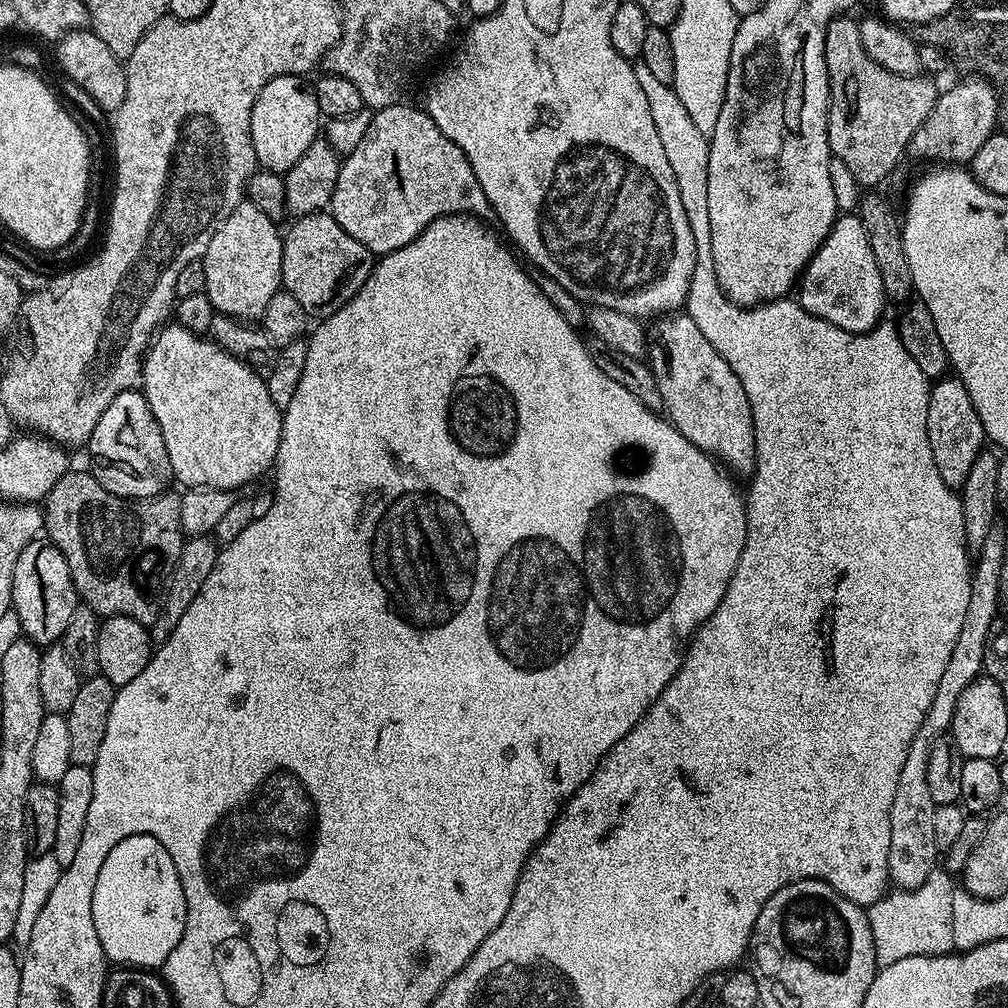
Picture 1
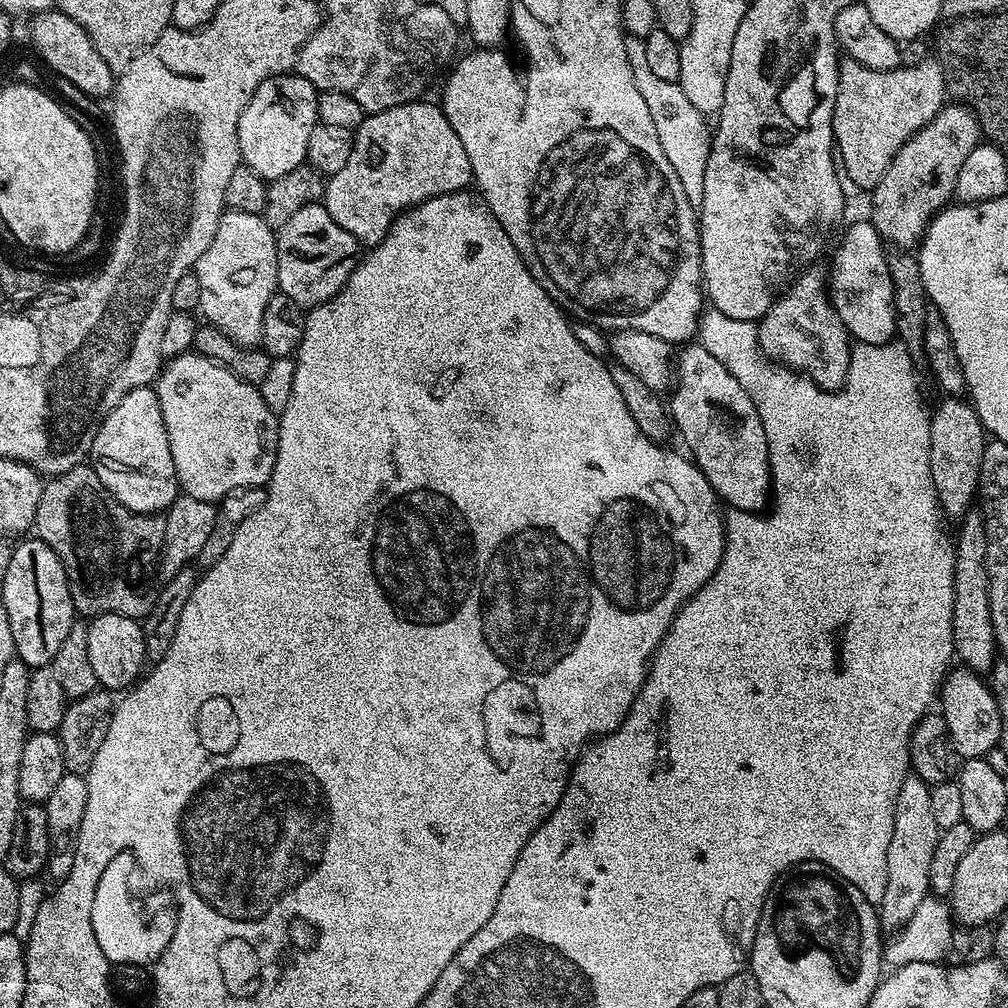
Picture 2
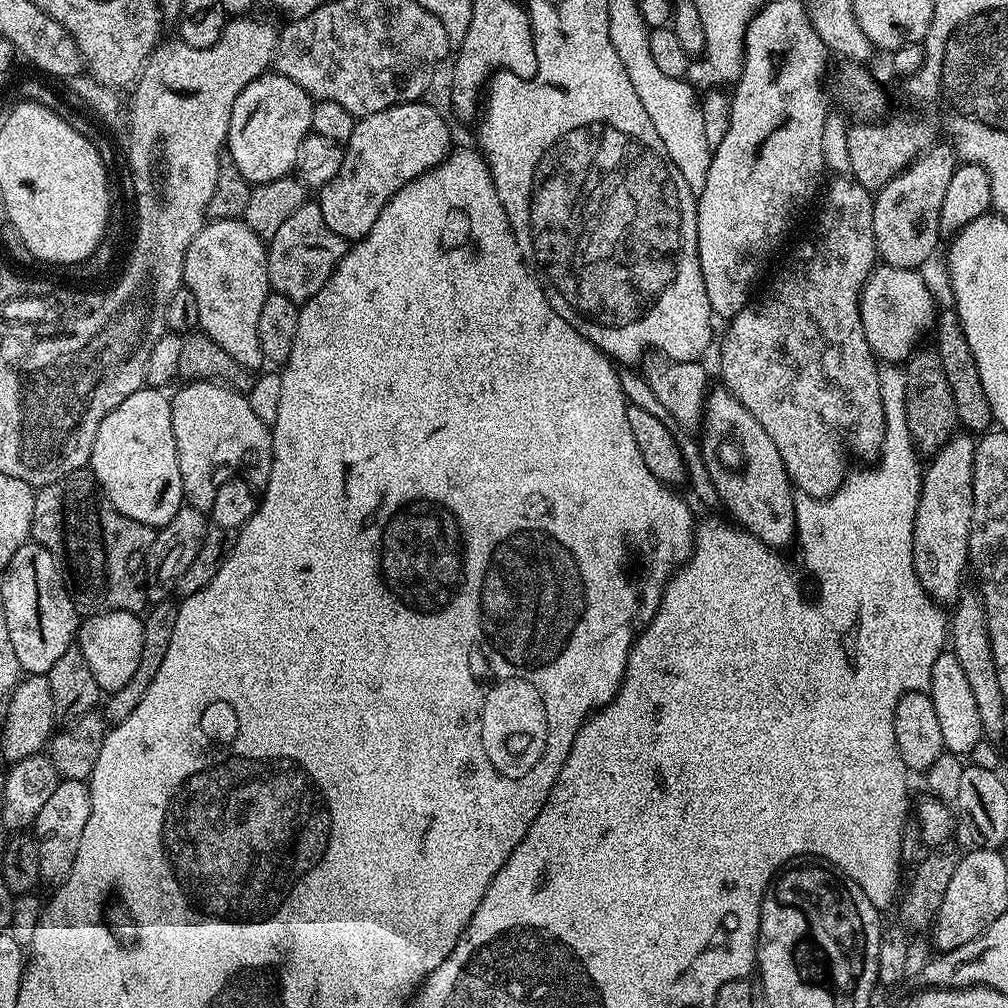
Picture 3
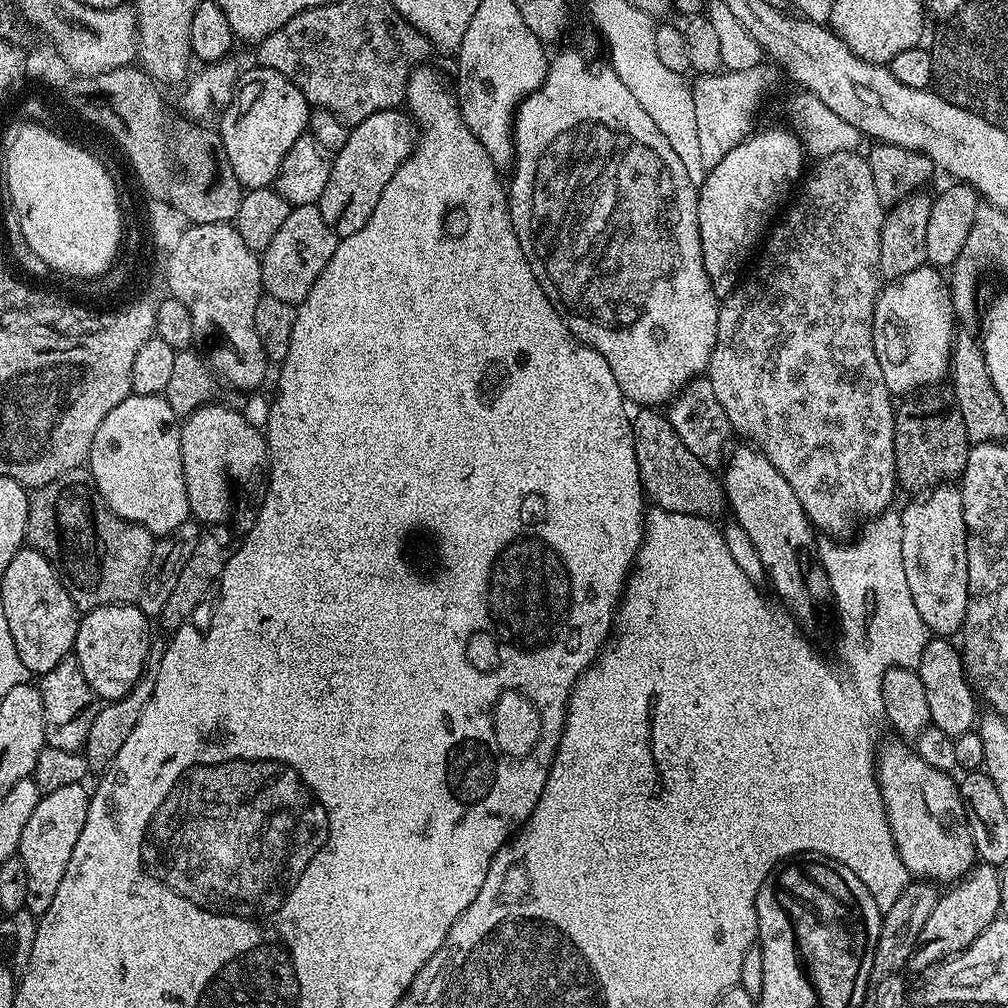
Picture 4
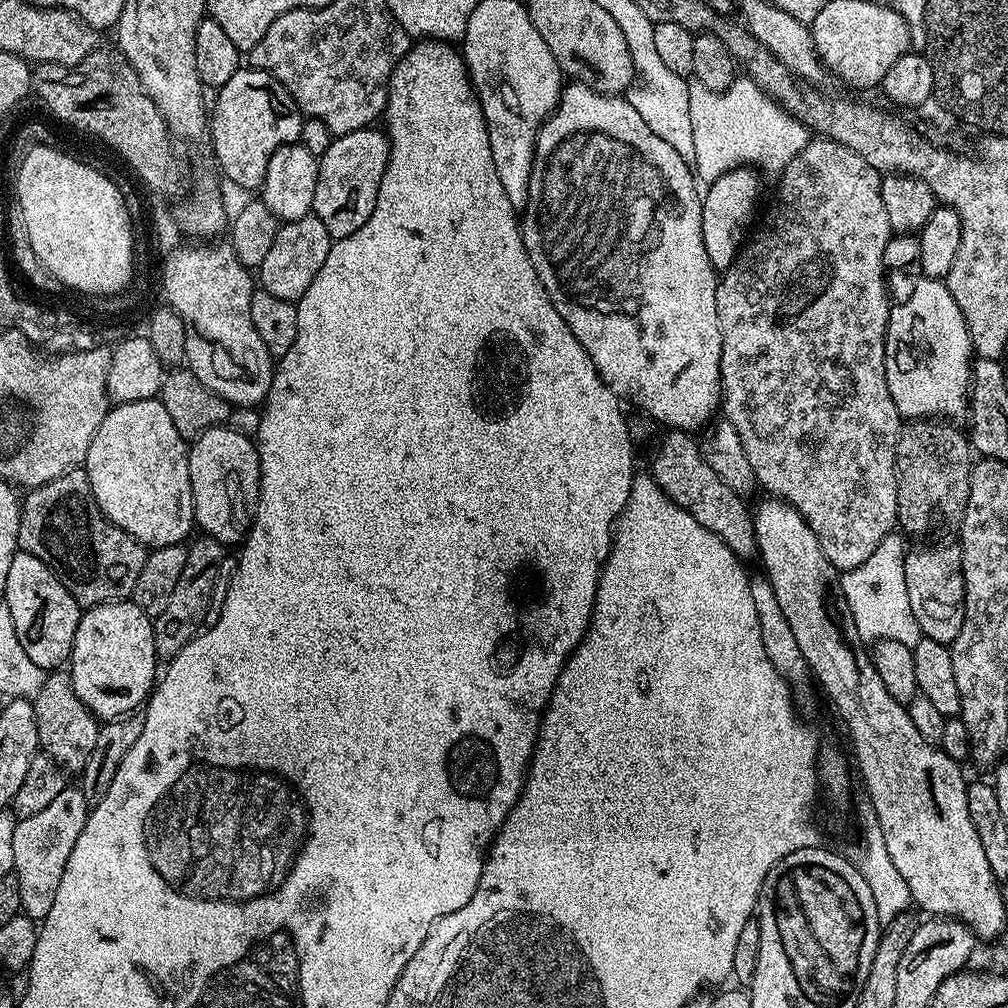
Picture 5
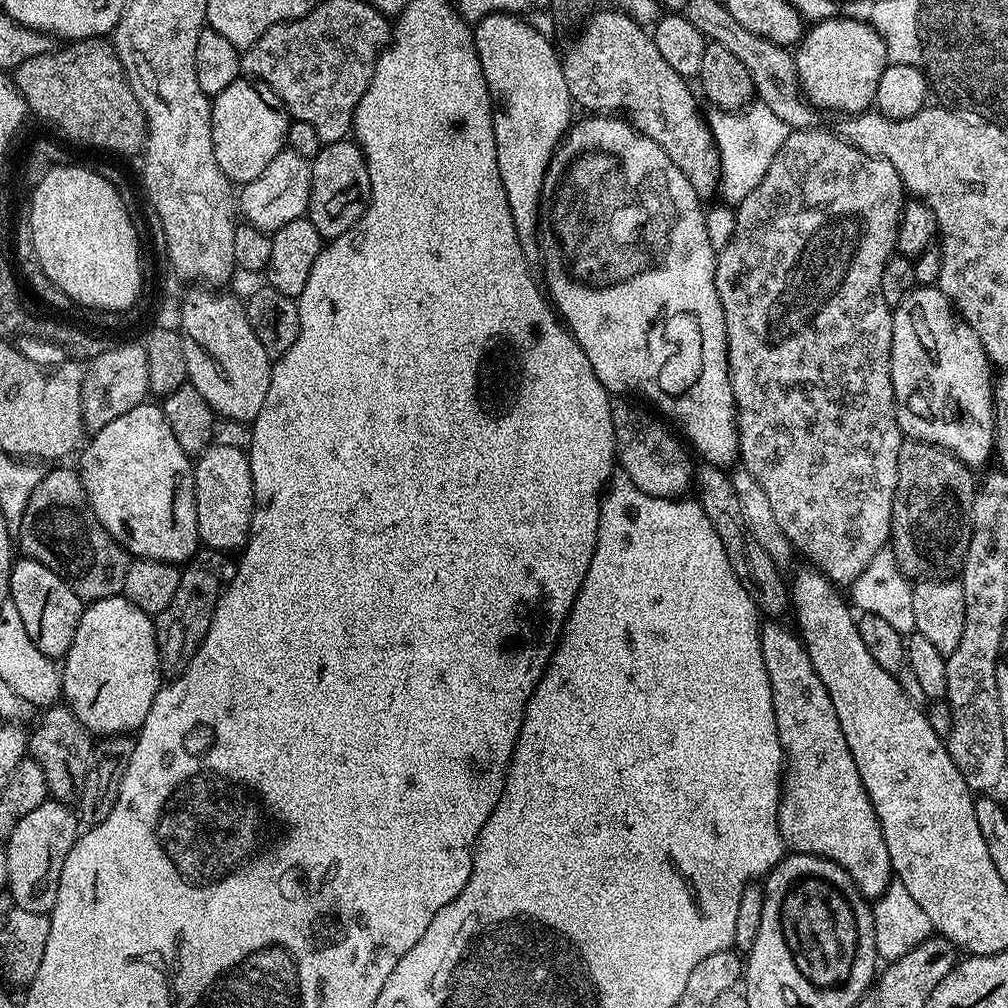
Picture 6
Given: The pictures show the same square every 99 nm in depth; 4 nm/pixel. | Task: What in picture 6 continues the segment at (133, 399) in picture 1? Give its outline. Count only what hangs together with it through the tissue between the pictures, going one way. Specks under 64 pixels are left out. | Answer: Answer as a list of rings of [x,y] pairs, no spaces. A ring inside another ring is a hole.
[[[145,402],[126,410],[122,418],[106,422],[102,430],[92,432],[86,447],[79,453],[78,471],[86,490],[86,498],[102,526],[133,557],[141,560],[161,560],[167,564],[183,565],[197,555],[201,547],[196,513],[196,487],[193,461],[178,446],[170,422],[166,422],[163,407]]]

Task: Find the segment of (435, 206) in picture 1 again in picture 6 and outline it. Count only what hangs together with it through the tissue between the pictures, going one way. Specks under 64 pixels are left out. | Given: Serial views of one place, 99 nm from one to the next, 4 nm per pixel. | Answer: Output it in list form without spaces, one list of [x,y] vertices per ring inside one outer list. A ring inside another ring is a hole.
[[[352,138],[325,144],[311,160],[310,167],[312,181],[306,218],[322,238],[346,234],[346,230],[353,228],[364,217],[372,193],[363,150]]]

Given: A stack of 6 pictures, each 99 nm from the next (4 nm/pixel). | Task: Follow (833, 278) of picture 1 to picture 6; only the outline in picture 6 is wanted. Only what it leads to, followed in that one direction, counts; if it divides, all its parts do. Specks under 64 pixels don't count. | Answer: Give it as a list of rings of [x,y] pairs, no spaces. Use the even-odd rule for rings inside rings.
[[[917,286],[912,289],[911,294],[906,297],[892,314],[892,385],[894,386],[894,398],[896,399],[896,417],[901,433],[905,437],[921,440],[927,444],[934,444],[946,452],[952,453],[969,468],[979,469],[979,464],[991,461],[994,456],[996,443],[994,442],[994,414],[992,413],[992,382],[994,379],[994,365],[989,360],[978,334],[961,318],[960,313],[952,307],[952,301],[940,293],[936,286]]]

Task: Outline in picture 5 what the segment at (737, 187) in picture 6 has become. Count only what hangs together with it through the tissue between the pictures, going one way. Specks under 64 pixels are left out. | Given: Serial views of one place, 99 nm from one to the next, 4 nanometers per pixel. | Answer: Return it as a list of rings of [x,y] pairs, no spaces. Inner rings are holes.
[[[737,78],[721,92],[695,82],[689,83],[688,89],[690,127],[694,130],[694,162],[691,167],[701,185],[713,184],[722,178],[722,174],[749,166],[761,173],[779,174],[809,142],[808,125],[767,96],[753,80]]]

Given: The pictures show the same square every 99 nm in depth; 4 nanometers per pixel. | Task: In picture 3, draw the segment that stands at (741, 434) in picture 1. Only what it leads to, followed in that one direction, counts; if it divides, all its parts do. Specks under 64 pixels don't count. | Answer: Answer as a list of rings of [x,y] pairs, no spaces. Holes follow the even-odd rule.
[[[717,386],[709,391],[704,402],[704,419],[698,432],[698,441],[710,479],[718,490],[720,503],[725,509],[728,507],[727,515],[736,516],[732,518],[739,527],[772,548],[784,550],[788,543],[791,545],[796,538],[796,496],[794,485],[788,479],[788,471],[782,462],[782,454],[778,454],[778,446],[774,446],[770,434],[762,430],[758,418],[746,411],[742,402],[738,402],[738,398],[734,398],[727,388]]]

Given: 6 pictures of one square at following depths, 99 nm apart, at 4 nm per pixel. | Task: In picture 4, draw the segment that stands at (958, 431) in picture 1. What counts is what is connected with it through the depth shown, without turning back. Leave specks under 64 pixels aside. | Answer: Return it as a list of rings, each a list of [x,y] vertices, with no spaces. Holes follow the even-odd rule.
[[[945,482],[939,484],[923,494],[917,495],[908,505],[904,512],[899,513],[900,525],[902,526],[902,570],[906,570],[906,583],[910,585],[910,598],[914,598],[914,606],[918,609],[918,615],[922,622],[926,622],[929,633],[935,634],[940,638],[952,638],[963,629],[966,610],[968,609],[968,531],[964,521],[964,511],[962,510],[962,494],[955,483]]]

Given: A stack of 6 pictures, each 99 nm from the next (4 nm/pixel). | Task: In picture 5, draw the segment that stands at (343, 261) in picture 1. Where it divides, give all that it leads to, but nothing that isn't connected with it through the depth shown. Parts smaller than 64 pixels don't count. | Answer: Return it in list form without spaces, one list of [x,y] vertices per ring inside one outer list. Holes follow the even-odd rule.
[[[315,214],[281,223],[270,251],[258,269],[259,287],[274,294],[274,298],[298,302],[302,294],[306,294],[310,282],[314,282],[318,270],[322,270],[322,262],[326,262],[326,254],[330,254],[333,243],[326,226],[322,226]]]

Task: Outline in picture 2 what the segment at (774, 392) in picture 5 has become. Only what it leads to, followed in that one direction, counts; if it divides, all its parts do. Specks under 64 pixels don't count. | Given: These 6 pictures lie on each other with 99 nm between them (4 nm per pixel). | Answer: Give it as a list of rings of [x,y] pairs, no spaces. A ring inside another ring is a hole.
[[[816,266],[801,271],[786,291],[776,297],[770,310],[758,321],[756,333],[760,339],[760,349],[769,360],[807,376],[819,388],[835,390],[848,379],[853,341],[844,319],[836,313],[836,307],[832,304],[825,273],[823,276]]]

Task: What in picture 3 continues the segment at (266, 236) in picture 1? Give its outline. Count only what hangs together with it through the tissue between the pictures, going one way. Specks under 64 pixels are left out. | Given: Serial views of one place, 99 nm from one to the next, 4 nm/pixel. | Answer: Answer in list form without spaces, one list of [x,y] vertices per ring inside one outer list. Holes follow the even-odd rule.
[[[243,219],[212,220],[205,223],[186,250],[182,284],[194,294],[194,302],[198,302],[199,331],[214,338],[214,342],[218,342],[218,346],[222,346],[222,350],[226,350],[226,354],[234,358],[234,362],[246,369],[256,370],[259,364],[265,363],[262,346],[258,343],[258,314],[270,291],[268,250],[265,241],[260,240],[258,234],[254,234],[254,230],[250,230],[250,226]]]

